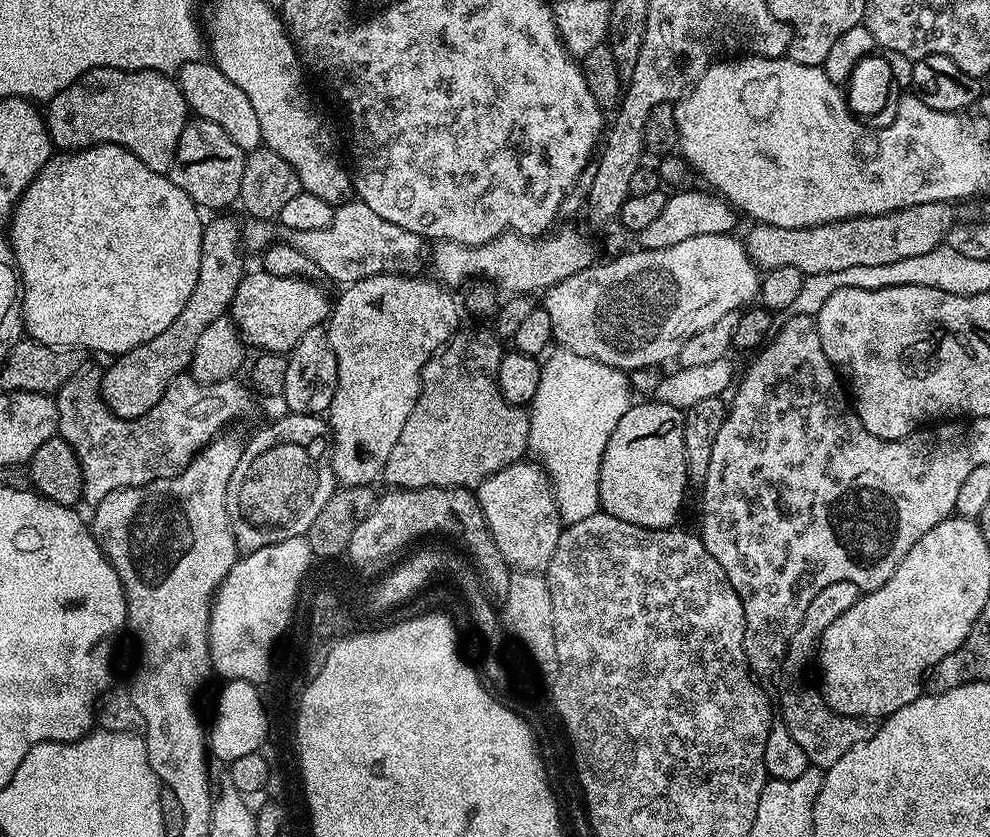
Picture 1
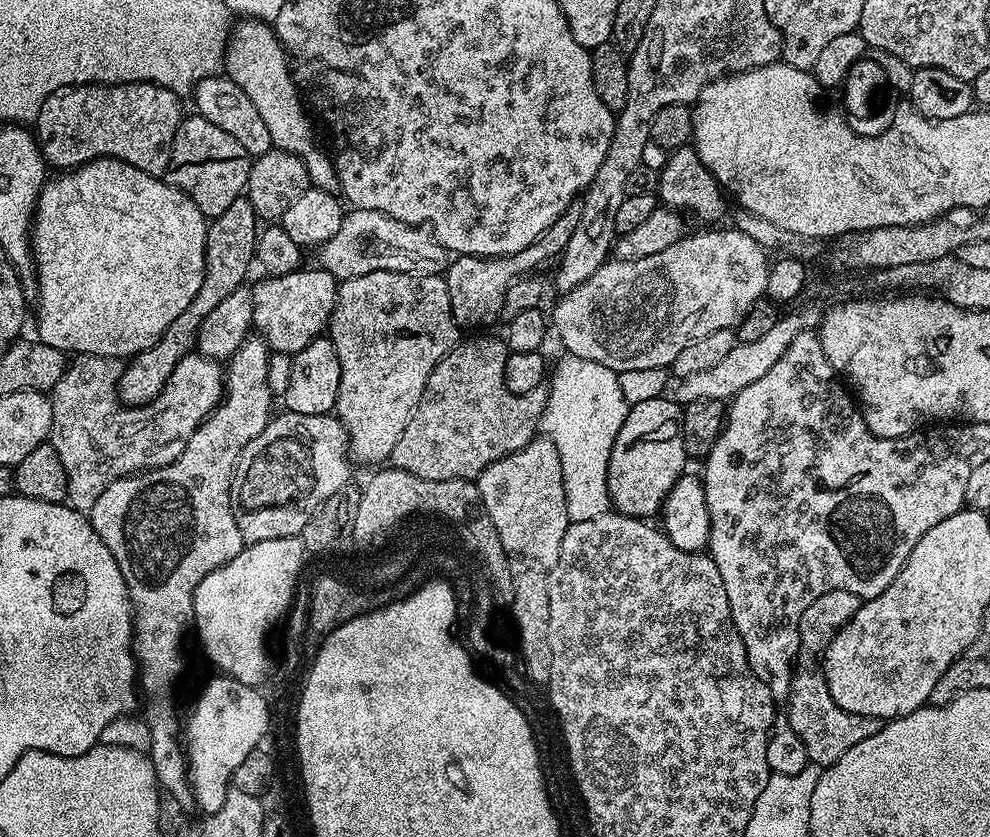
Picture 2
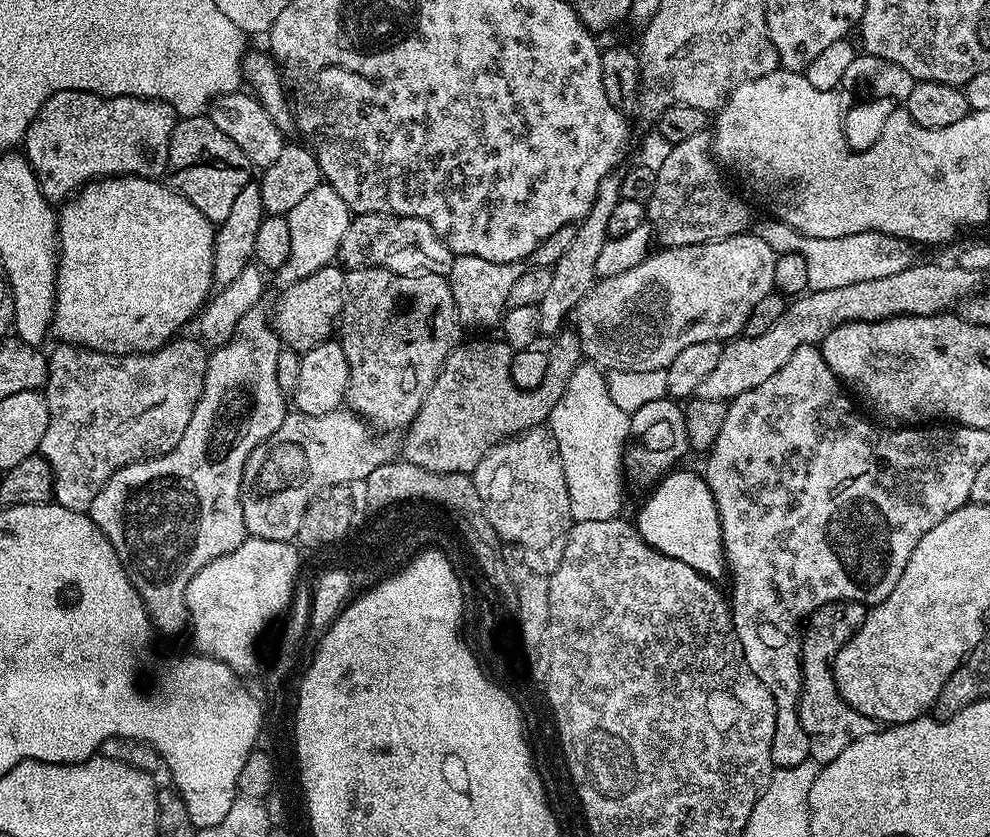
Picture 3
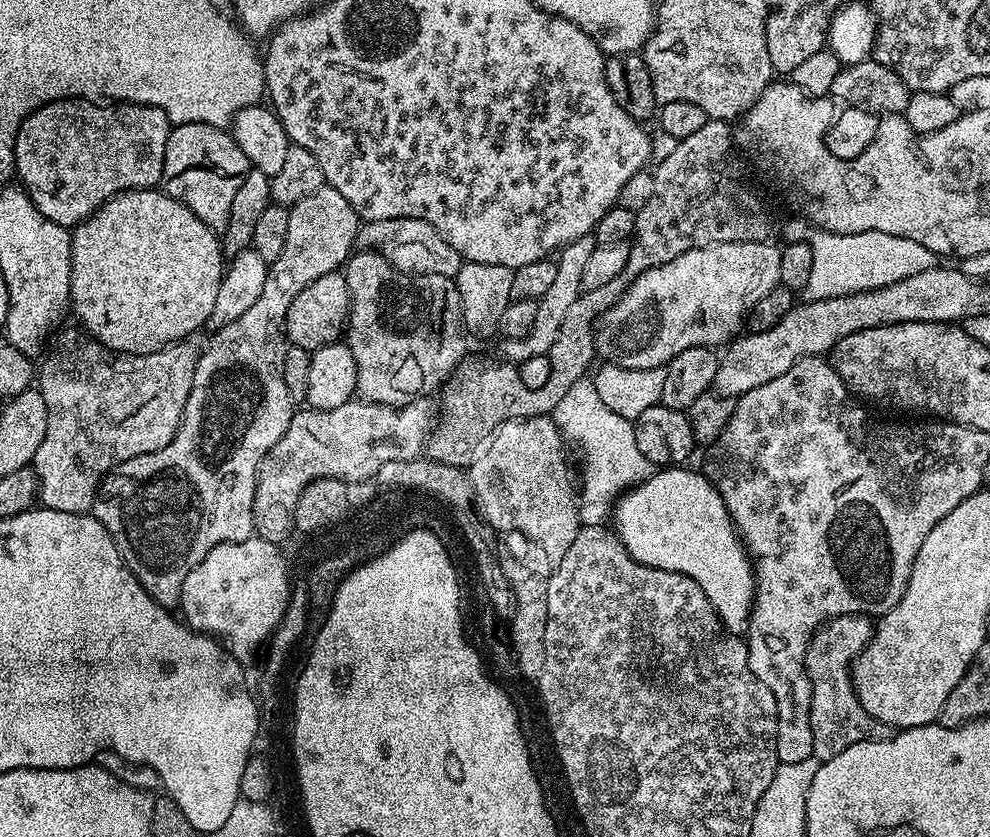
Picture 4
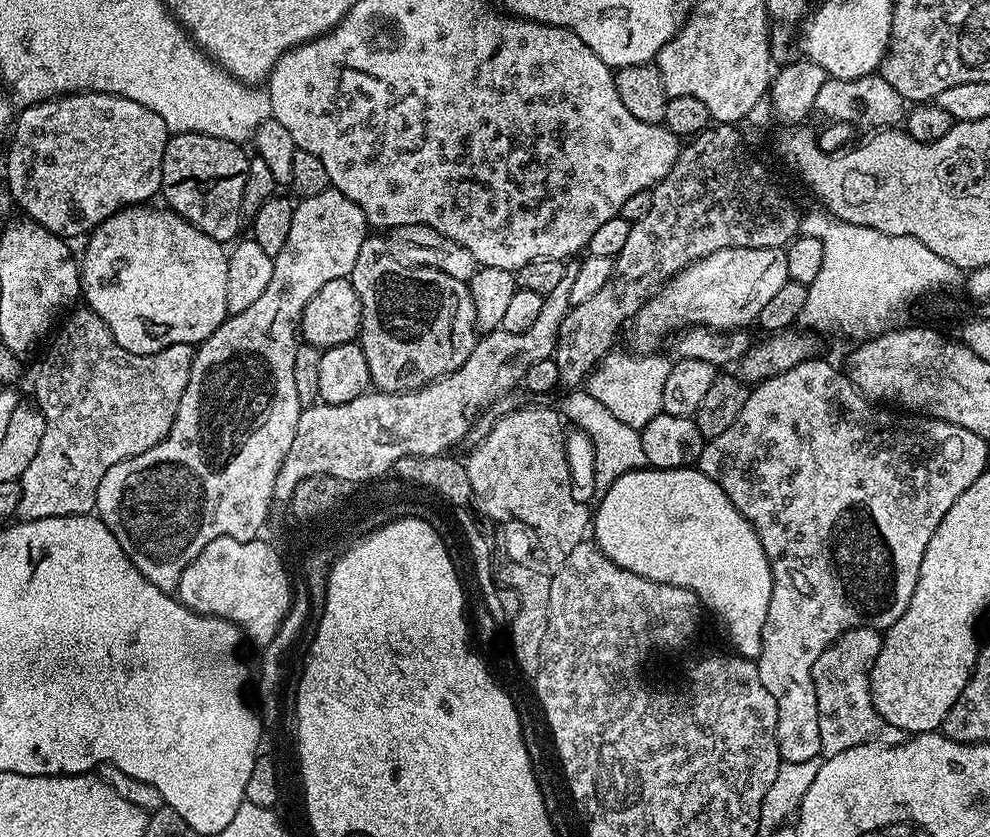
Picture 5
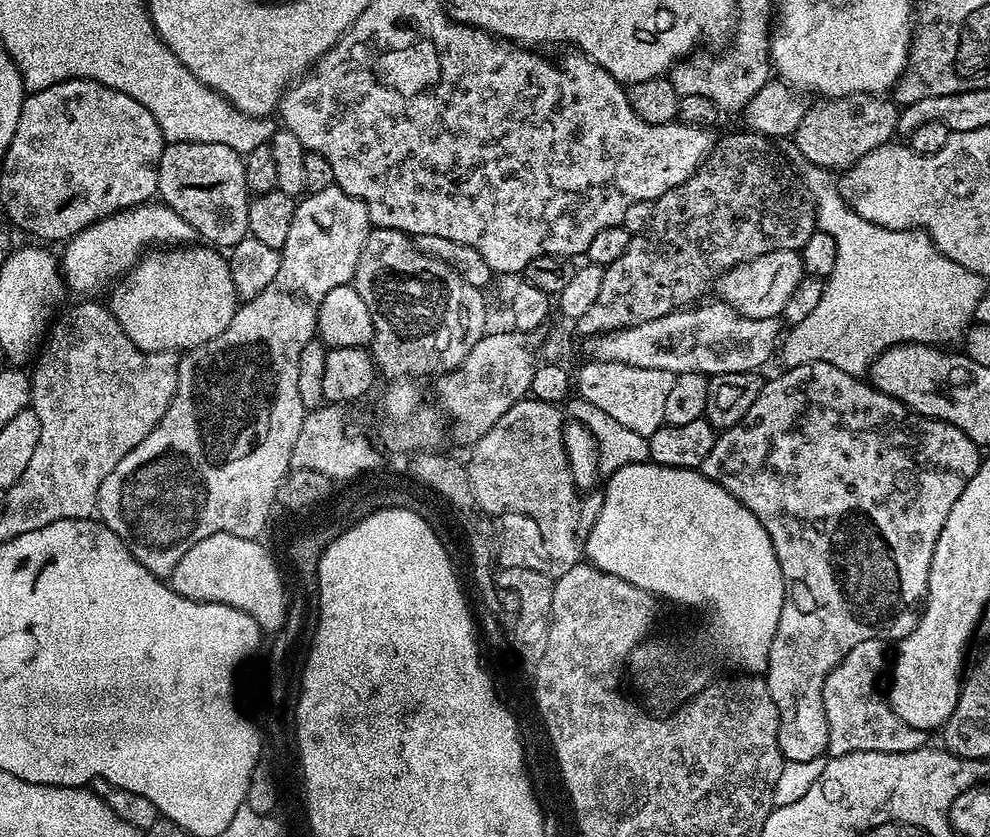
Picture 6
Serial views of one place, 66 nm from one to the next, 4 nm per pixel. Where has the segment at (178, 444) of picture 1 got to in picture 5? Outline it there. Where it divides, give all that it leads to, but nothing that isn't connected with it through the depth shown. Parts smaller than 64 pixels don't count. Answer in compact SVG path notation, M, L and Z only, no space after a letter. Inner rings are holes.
M86 306L72 311L67 313L68 321L55 329L52 345L36 376L34 403L44 415L46 430L42 434L38 454L34 454L30 466L26 466L18 481L20 501L16 516L20 520L89 515L96 507L96 488L106 470L150 450L150 446L156 446L168 436L178 402L182 400L182 390L186 390L189 378L193 345L166 346L166 350L158 350L154 354L130 354L130 350L122 350L122 346L114 342L114 334L106 322L98 318L98 314Z

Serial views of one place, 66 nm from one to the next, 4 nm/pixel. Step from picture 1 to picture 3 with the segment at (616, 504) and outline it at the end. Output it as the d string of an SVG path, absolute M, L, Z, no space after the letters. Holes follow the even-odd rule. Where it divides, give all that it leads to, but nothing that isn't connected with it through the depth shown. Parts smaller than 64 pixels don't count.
M665 398L658 402L649 402L647 406L642 406L642 410L631 413L628 443L624 450L624 466L629 477L659 481L679 465L676 463L683 458L684 452L688 451L684 409L675 399Z

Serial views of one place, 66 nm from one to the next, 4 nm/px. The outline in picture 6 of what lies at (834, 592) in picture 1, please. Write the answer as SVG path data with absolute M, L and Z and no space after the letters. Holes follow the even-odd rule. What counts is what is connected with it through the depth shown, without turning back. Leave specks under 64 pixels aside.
M878 640L858 642L850 654L846 654L830 670L822 690L822 702L826 714L829 757L845 756L855 752L909 752L925 747L925 729L902 722L892 712L887 699L876 689L880 675L885 675L885 645Z

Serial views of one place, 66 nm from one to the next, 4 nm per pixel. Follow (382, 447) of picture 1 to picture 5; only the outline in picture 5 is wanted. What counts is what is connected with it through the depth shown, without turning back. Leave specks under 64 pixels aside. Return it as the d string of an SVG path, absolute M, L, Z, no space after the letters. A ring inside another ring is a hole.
M380 234L369 235L368 239L362 242L362 250L358 250L358 258L354 261L354 270L351 277L354 290L358 294L360 303L360 335L358 343L362 354L366 354L366 366L370 366L370 378L372 384L381 392L414 392L418 388L425 388L433 380L438 380L448 373L458 370L470 358L478 339L478 331L475 322L474 302L471 300L469 285L458 278L450 278L450 274L442 274L442 270L433 268L413 268L410 264L403 264L392 252L387 239Z

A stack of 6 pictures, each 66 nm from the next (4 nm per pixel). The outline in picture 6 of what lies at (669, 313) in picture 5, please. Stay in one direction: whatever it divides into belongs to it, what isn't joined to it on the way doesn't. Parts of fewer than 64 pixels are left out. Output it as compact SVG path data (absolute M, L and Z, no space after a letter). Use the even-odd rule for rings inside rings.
M774 250L774 254L762 254L748 264L739 264L723 272L717 278L714 292L723 303L736 309L738 314L755 320L775 320L781 315L787 299L794 292L794 286L805 277L799 252Z

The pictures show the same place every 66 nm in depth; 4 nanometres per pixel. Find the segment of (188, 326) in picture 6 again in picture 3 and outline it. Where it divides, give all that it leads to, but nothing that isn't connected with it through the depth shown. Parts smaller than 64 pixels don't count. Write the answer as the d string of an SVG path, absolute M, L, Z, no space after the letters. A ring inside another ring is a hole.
M105 176L84 185L79 192L63 201L58 208L58 263L56 265L56 308L52 312L51 331L57 341L79 344L91 352L105 352L115 356L135 356L155 352L163 348L187 320L195 321L198 313L208 303L214 292L212 271L214 270L214 238L216 228L211 220L202 214L182 194L178 194L167 183L147 176Z

